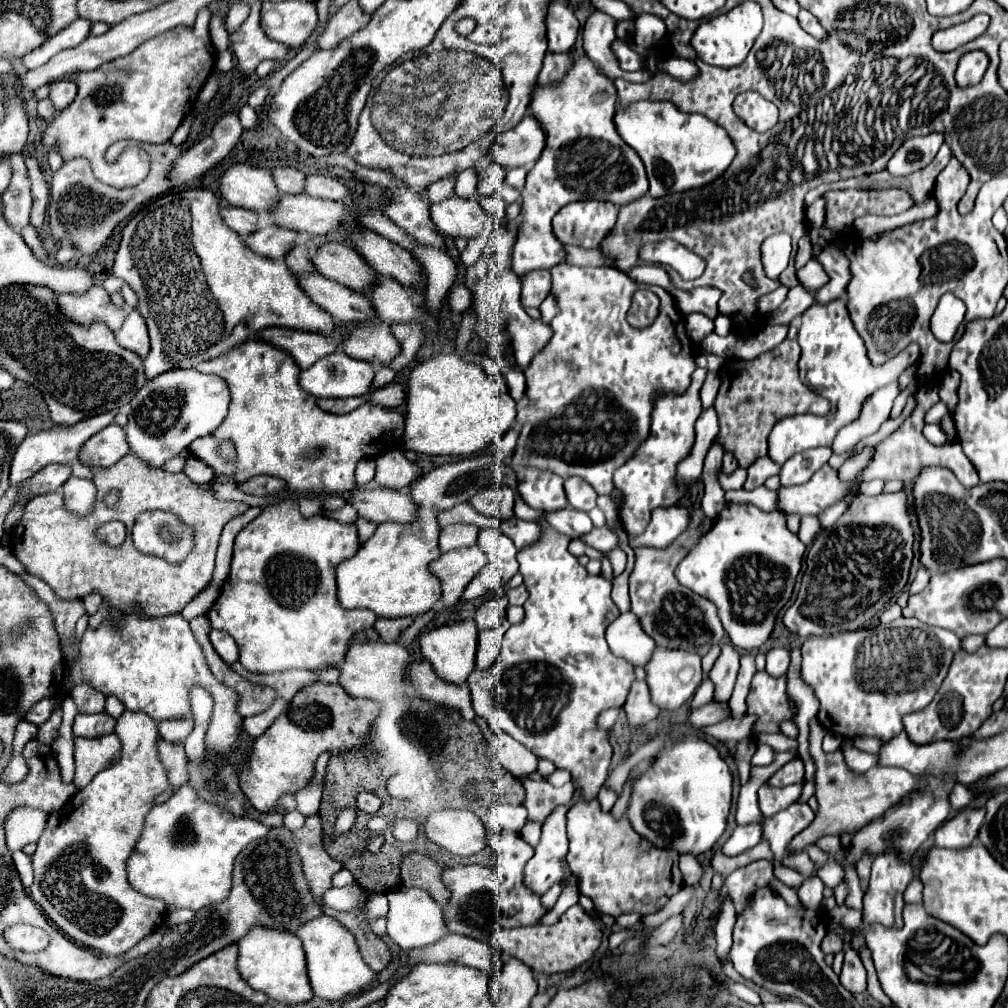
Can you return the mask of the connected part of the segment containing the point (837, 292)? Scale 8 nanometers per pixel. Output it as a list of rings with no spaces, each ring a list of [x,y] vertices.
[[[822,248],[816,260],[822,264],[824,272],[830,278],[822,288],[816,290],[816,302],[832,302],[844,294],[850,282],[848,258],[840,248]]]

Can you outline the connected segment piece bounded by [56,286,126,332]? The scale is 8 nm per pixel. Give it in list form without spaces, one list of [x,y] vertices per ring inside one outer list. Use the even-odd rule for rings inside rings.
[[[94,286],[88,294],[60,294],[56,296],[56,304],[64,316],[80,326],[88,326],[92,322],[104,322],[110,330],[118,330],[126,318],[124,308],[116,308],[110,302],[110,296],[102,286]]]

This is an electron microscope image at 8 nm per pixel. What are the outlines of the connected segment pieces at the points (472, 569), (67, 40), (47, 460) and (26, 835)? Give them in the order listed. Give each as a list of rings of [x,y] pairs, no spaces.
[[[478,546],[450,550],[432,562],[432,572],[442,582],[442,600],[446,606],[452,606],[468,586],[468,582],[484,568],[488,558],[480,552]]]
[[[76,18],[68,28],[60,30],[56,36],[48,38],[38,50],[30,52],[24,56],[24,66],[28,70],[34,70],[42,64],[46,64],[54,54],[58,54],[60,50],[64,48],[74,48],[78,46],[88,34],[90,34],[90,28],[92,28],[92,22],[90,20],[84,20],[84,18]]]
[[[112,410],[112,412],[104,412],[104,414],[98,414],[98,416],[92,416],[92,418],[86,418],[86,420],[80,420],[78,424],[74,426],[54,426],[54,428],[48,428],[48,430],[40,430],[40,432],[32,432],[24,438],[24,442],[18,446],[16,450],[16,456],[12,460],[12,468],[10,468],[10,482],[12,484],[20,484],[22,480],[30,478],[32,474],[36,474],[40,468],[44,468],[46,464],[52,464],[52,462],[60,462],[60,464],[70,464],[72,466],[72,476],[78,476],[78,478],[92,478],[92,470],[78,464],[78,450],[80,446],[96,432],[100,432],[102,428],[106,428],[108,424],[114,422],[114,416],[118,412]]]
[[[16,808],[14,812],[10,812],[6,820],[8,848],[14,852],[22,850],[26,844],[38,842],[38,838],[46,828],[46,820],[48,814],[34,808]]]

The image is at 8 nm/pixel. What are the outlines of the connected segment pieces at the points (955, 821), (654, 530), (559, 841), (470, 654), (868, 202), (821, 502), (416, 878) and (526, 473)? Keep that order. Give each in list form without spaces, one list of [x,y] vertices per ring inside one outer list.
[[[962,810],[942,828],[936,830],[938,848],[968,848],[978,840],[978,830],[984,822],[984,810]]]
[[[670,506],[670,508],[656,508],[652,512],[652,520],[642,536],[630,538],[630,546],[650,546],[650,548],[664,548],[680,536],[690,520],[692,508],[686,506]]]
[[[568,806],[558,808],[542,826],[542,840],[524,868],[524,882],[536,894],[544,894],[548,888],[558,884],[564,876],[564,858],[568,854],[568,836],[566,836],[566,810]]]
[[[460,620],[454,624],[438,626],[420,636],[420,650],[424,658],[432,664],[434,672],[452,682],[452,684],[464,684],[468,674],[474,670],[474,658],[476,658],[476,646],[478,646],[478,630],[474,620]]]
[[[898,188],[888,190],[840,190],[826,194],[826,226],[842,230],[852,226],[852,220],[866,214],[891,216],[912,206],[912,197]]]
[[[828,464],[820,468],[806,484],[800,486],[780,486],[778,490],[778,510],[784,514],[820,514],[824,508],[838,502],[850,492],[858,494],[858,484],[840,482],[836,470]]]
[[[408,854],[402,864],[400,864],[400,870],[402,870],[402,884],[404,886],[416,886],[416,888],[422,888],[426,892],[432,894],[432,898],[440,904],[440,906],[446,906],[448,900],[450,900],[450,890],[448,886],[442,882],[442,866],[424,856],[424,854]]]
[[[516,468],[518,478],[518,496],[536,510],[554,512],[566,508],[568,500],[562,488],[560,476],[544,472],[542,468]]]

